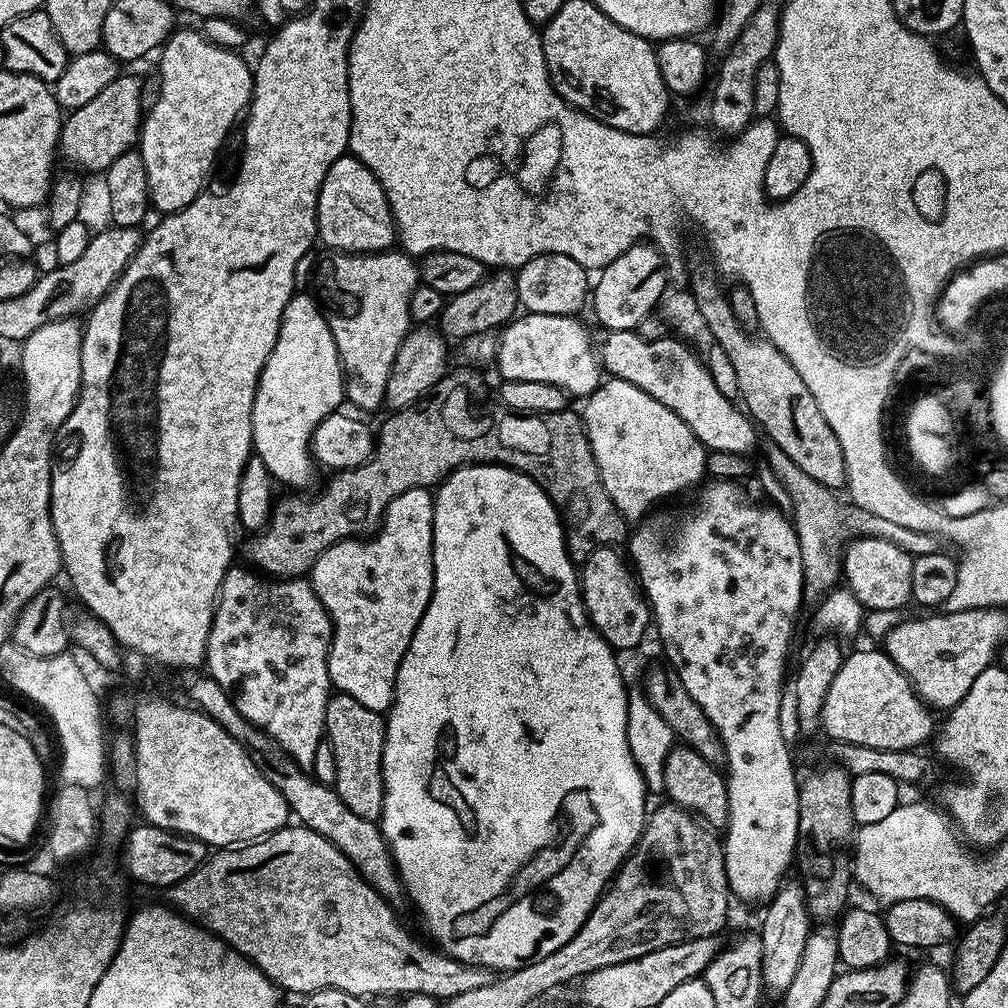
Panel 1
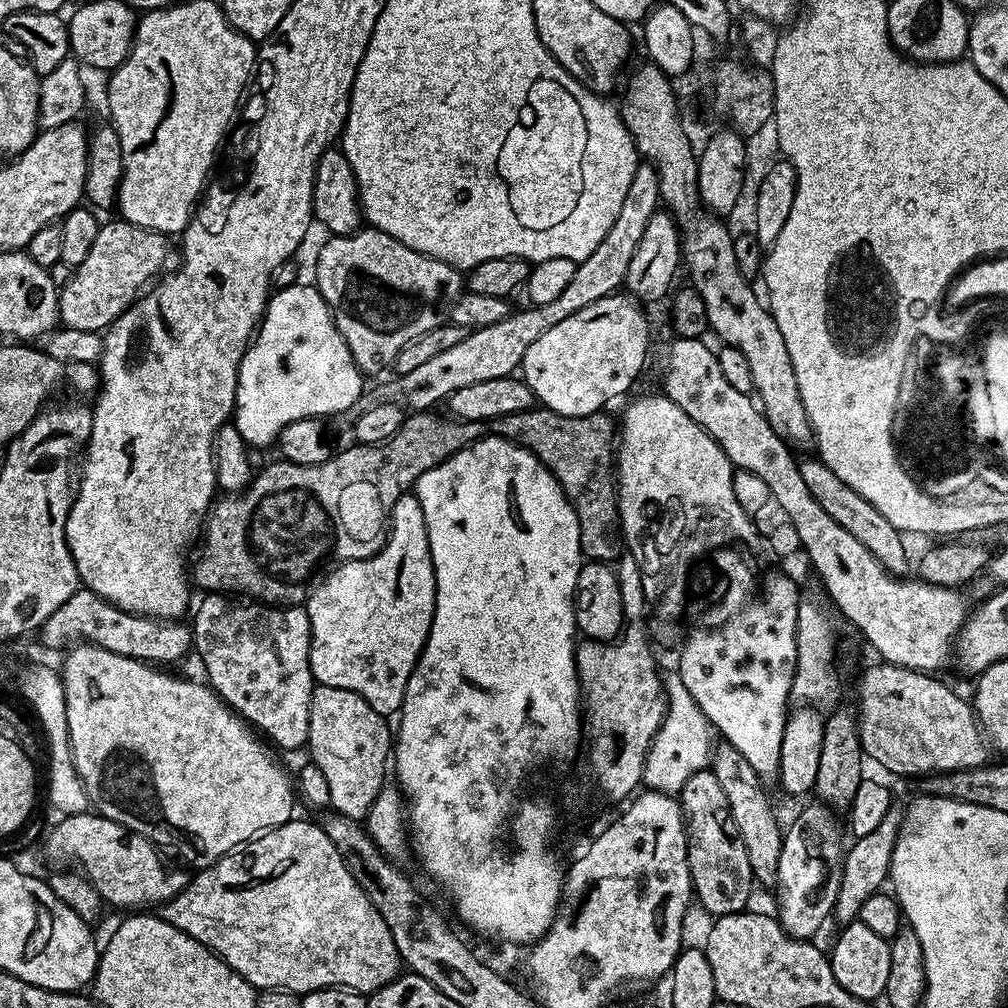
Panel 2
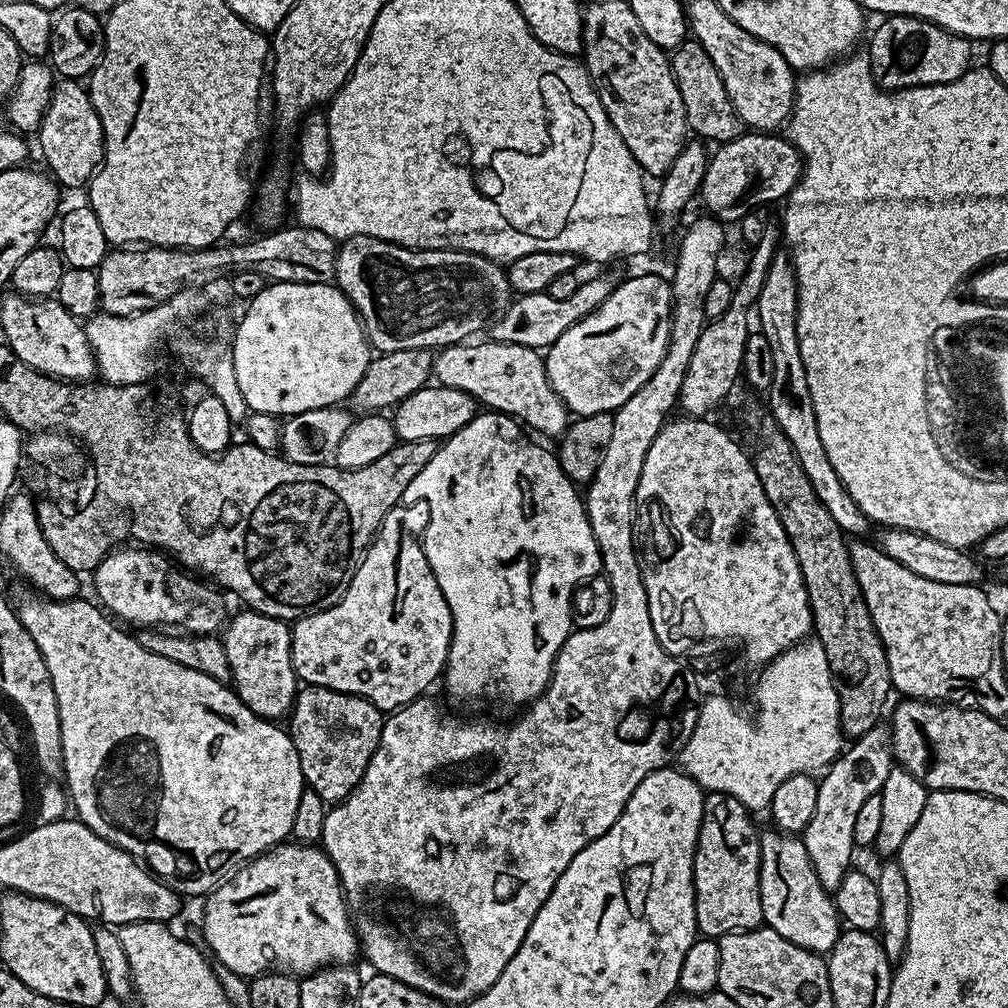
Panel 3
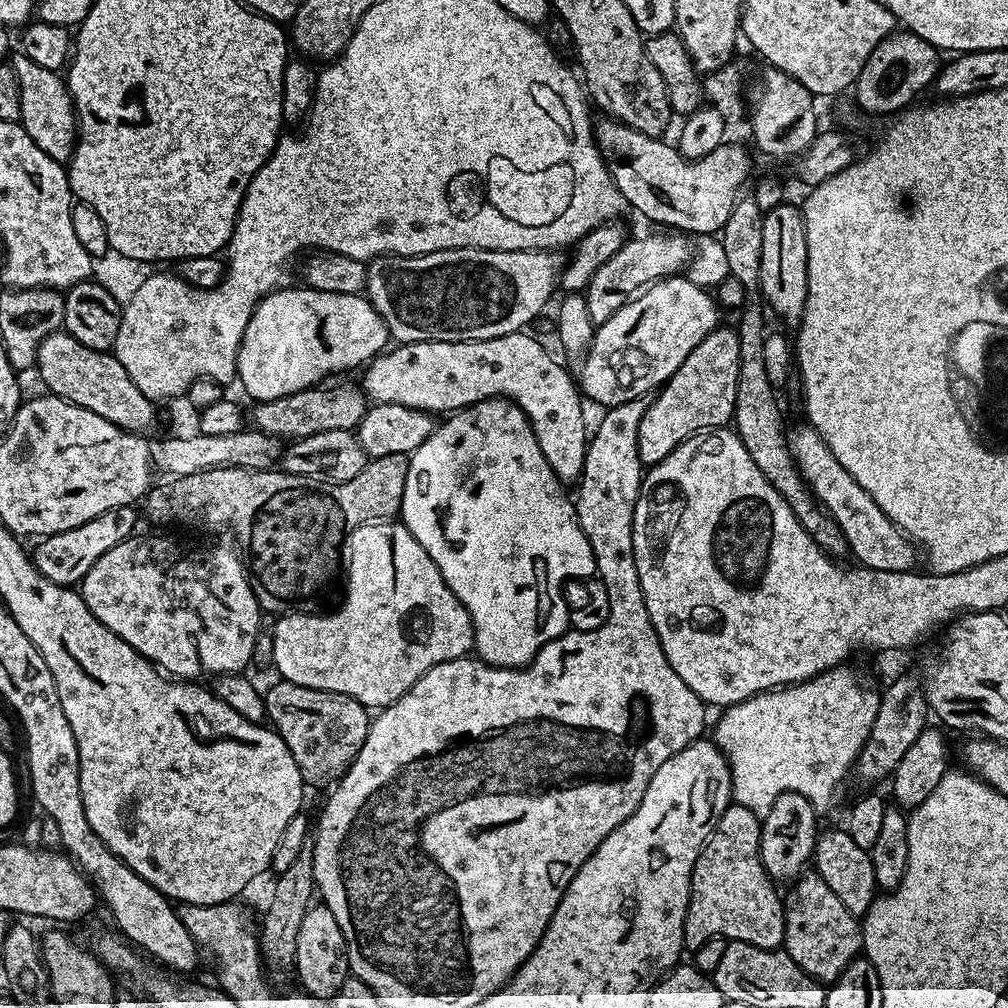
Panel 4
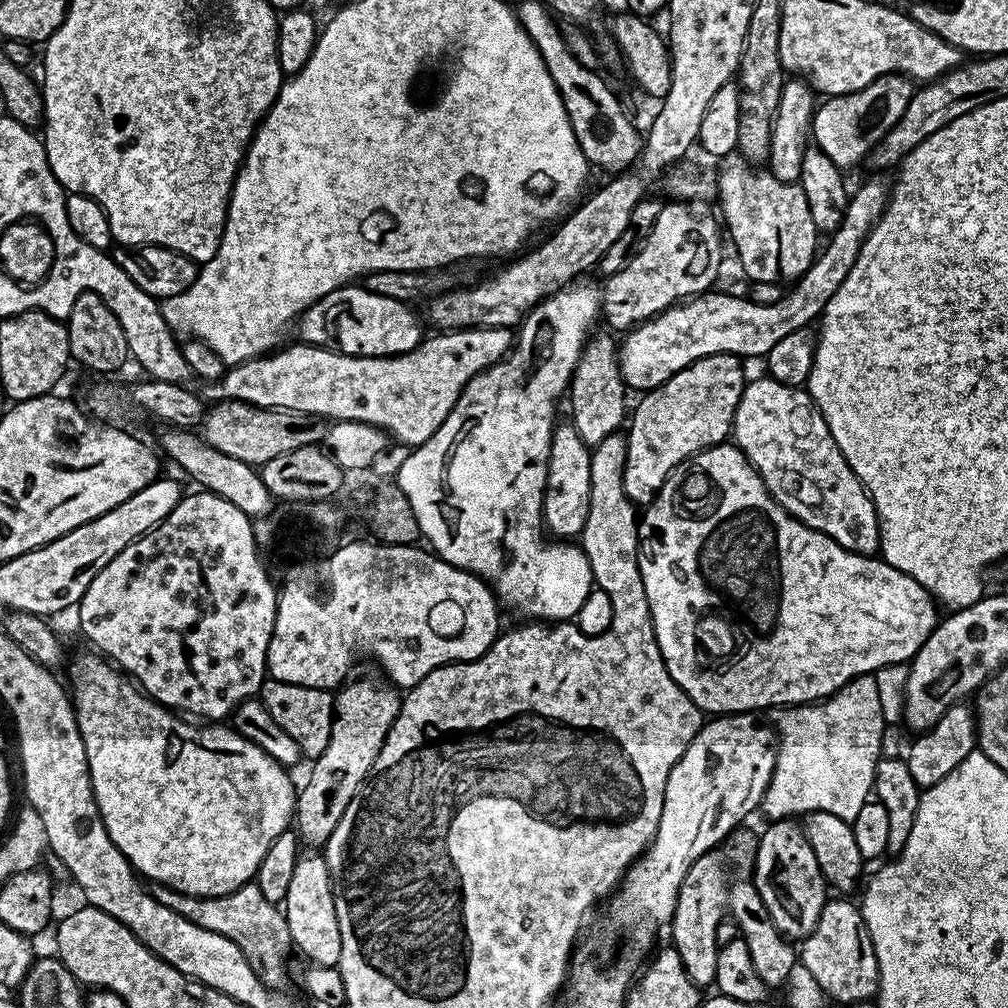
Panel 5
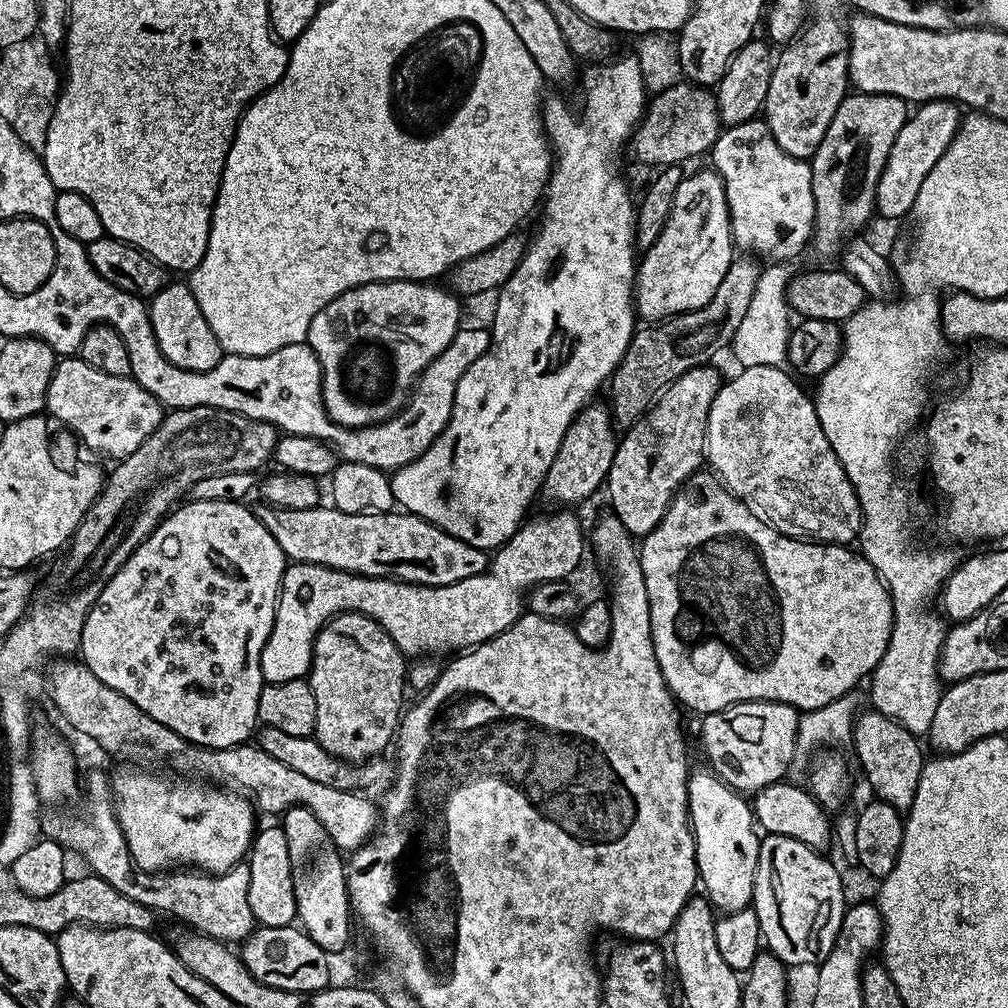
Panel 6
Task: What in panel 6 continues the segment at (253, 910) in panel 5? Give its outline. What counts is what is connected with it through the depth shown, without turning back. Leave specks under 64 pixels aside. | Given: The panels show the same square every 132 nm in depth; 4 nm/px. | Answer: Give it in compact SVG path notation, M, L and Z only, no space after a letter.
M92 772L86 776L86 796L89 796L88 809L84 813L64 812L68 810L48 810L41 815L40 831L45 837L54 842L58 842L69 853L77 852L86 863L89 864L91 871L100 876L114 890L118 890L126 898L130 898L136 904L141 904L153 910L168 908L172 916L177 916L180 920L185 920L189 924L189 929L197 933L212 937L213 940L221 942L243 942L248 935L257 927L256 915L250 910L250 866L247 862L235 864L228 872L221 872L216 875L200 874L192 876L188 884L184 880L179 880L176 874L153 874L142 872L132 862L132 855L126 846L126 838L122 834L120 824L116 820L116 810L112 801L112 781L109 773Z

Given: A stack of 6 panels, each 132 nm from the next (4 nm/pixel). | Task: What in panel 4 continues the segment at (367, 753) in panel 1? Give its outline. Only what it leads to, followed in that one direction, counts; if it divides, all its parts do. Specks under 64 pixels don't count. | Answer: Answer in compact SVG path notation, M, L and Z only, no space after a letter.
M277 679L275 683L262 692L265 717L294 754L305 785L331 785L348 771L358 750L362 750L370 723L369 709L346 694L314 690L289 680Z

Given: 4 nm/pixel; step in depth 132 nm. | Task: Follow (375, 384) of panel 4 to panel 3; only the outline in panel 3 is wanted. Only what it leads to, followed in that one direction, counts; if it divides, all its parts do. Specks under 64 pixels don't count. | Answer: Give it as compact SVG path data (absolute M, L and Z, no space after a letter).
M476 342L449 344L435 353L432 362L435 383L466 390L466 394L473 396L485 409L505 412L523 422L533 433L541 432L553 438L563 436L570 423L570 413L550 386L544 356L535 348L517 344L472 343Z

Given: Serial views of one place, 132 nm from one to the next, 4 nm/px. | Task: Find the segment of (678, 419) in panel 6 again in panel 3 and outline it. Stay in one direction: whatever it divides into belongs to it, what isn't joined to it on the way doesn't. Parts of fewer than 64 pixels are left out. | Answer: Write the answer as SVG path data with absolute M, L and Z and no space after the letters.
M769 226L766 234L751 249L752 257L740 276L733 290L730 306L726 306L720 317L709 319L702 330L702 338L698 338L698 346L694 346L694 354L690 357L690 366L686 369L686 378L680 391L681 409L685 408L687 415L692 418L704 418L712 412L732 392L736 380L741 379L744 366L744 351L746 338L750 331L750 309L755 305L758 294L762 294L762 282L766 282L766 274L770 270L772 257L778 251L782 236L775 227Z

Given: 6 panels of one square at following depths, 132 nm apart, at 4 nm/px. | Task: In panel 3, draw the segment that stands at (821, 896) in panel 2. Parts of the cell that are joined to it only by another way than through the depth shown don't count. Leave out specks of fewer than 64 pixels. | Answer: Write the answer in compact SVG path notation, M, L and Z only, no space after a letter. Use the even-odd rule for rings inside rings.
M877 726L866 734L855 737L852 744L828 765L819 777L818 802L814 806L814 818L805 826L802 839L821 886L834 890L853 867L852 852L857 851L854 842L854 821L866 798L877 795L886 782L886 774L894 767L892 733L887 727ZM825 775L825 776L824 776ZM824 776L824 777L823 777Z

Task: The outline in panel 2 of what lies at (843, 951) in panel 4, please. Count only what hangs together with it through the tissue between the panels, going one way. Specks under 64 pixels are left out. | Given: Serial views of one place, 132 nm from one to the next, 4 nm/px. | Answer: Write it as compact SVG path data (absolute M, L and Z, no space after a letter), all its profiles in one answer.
M719 743L714 750L710 770L721 783L726 793L726 800L730 805L731 818L738 827L739 836L746 846L747 857L750 860L753 877L760 883L776 884L778 858L781 856L781 842L783 840L783 827L778 822L772 802L766 794L763 781L732 744Z

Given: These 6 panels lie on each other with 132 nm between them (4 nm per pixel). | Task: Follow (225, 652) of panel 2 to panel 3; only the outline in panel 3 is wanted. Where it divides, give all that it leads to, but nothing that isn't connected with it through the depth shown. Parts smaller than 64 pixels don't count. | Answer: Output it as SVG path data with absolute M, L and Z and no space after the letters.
M243 610L229 619L222 629L226 662L230 662L230 681L236 697L255 716L273 722L287 717L296 701L298 681L292 661L292 629L278 618Z

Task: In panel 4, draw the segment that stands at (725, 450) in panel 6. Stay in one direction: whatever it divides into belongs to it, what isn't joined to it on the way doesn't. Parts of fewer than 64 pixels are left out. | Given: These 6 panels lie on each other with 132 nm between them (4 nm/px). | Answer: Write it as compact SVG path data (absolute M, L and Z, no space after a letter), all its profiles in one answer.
M803 426L790 436L792 446L792 457L796 465L800 467L804 481L813 496L820 501L820 507L828 515L834 518L842 530L842 534L848 543L849 553L857 556L859 563L866 568L874 570L886 570L887 572L910 572L917 567L916 548L917 545L905 533L896 526L895 520L890 519L884 511L850 478L850 472L826 446L826 442L816 433L815 428Z

